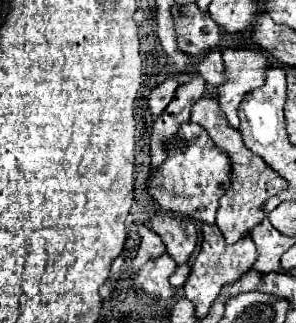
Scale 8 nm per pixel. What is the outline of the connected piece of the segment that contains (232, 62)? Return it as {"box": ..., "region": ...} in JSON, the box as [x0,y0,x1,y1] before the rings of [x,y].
{"box":[217,50,271,128],"region":[[[225,50],[223,62],[227,70],[227,84],[219,86],[217,100],[227,114],[227,120],[233,128],[239,128],[239,116],[237,108],[245,94],[249,94],[255,88],[261,88],[265,84],[267,70],[271,66],[271,60],[263,50]]]}

